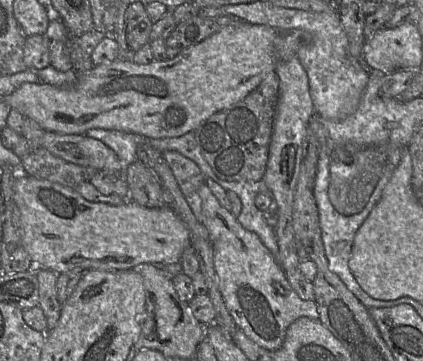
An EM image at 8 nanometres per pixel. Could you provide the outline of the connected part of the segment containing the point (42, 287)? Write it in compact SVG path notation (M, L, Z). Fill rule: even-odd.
M49 269L37 272L37 280L39 287L39 303L47 320L47 333L56 326L61 313L62 304L57 298L56 282L58 275Z

